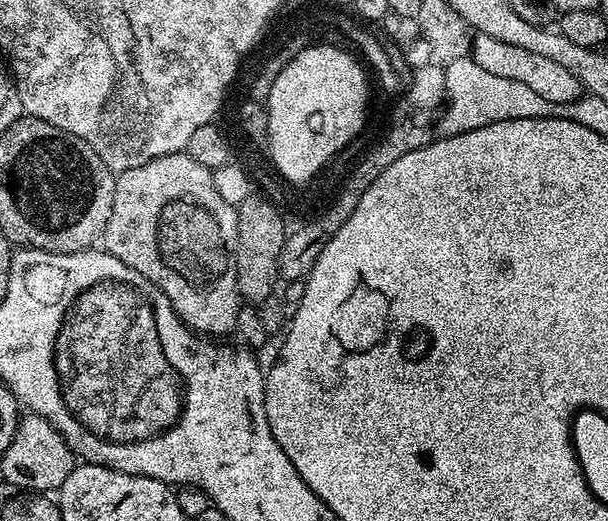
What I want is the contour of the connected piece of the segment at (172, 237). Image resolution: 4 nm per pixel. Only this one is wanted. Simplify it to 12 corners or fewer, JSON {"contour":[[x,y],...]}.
{"contour":[[185,151],[116,176],[103,247],[236,328],[237,208]]}

